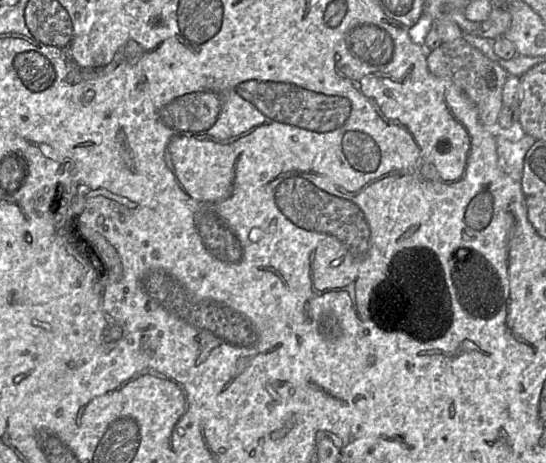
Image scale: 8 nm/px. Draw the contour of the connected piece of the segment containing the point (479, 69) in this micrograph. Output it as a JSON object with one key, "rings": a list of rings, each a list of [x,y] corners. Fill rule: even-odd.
{"rings":[[[464,39],[442,42],[439,47],[430,51],[427,57],[427,67],[436,77],[450,79],[475,104],[478,116],[484,127],[498,122],[503,107],[502,91],[509,76],[499,63],[487,58],[480,50],[471,46]]]}

